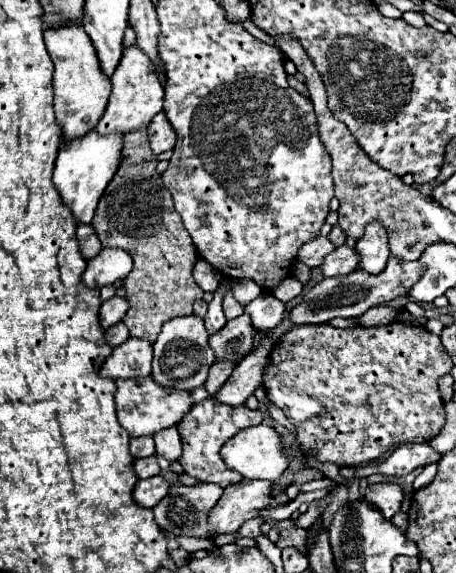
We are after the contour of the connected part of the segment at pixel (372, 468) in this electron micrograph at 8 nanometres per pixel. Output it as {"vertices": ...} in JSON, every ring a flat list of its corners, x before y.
{"vertices":[[427,443,399,445,381,465,369,464,358,467,353,478,360,480,376,473,387,475,387,477,405,477,417,467,425,467,433,461,439,461,439,455]]}

